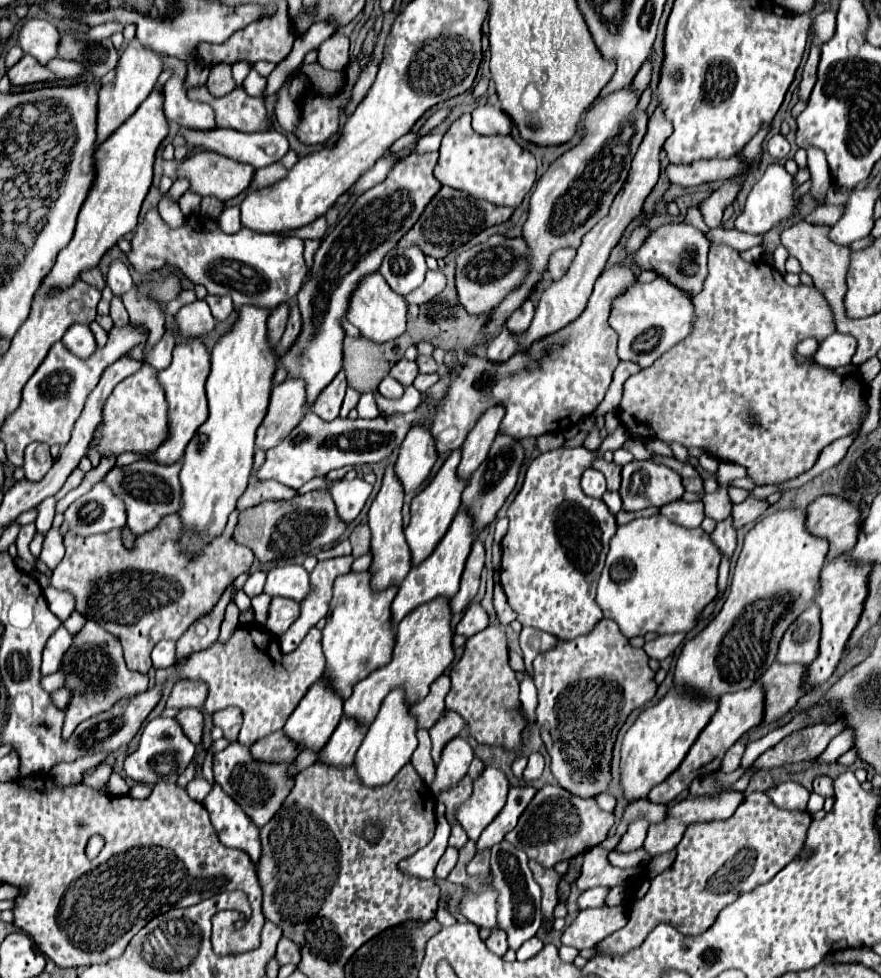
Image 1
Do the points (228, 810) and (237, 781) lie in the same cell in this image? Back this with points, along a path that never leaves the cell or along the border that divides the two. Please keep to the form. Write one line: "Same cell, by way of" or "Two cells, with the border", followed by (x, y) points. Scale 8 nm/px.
Two cells, with the border (215, 784), (220, 785), (220, 788), (229, 797), (232, 797), (235, 803), (241, 806), (247, 817), (251, 818), (252, 824), (261, 830)

